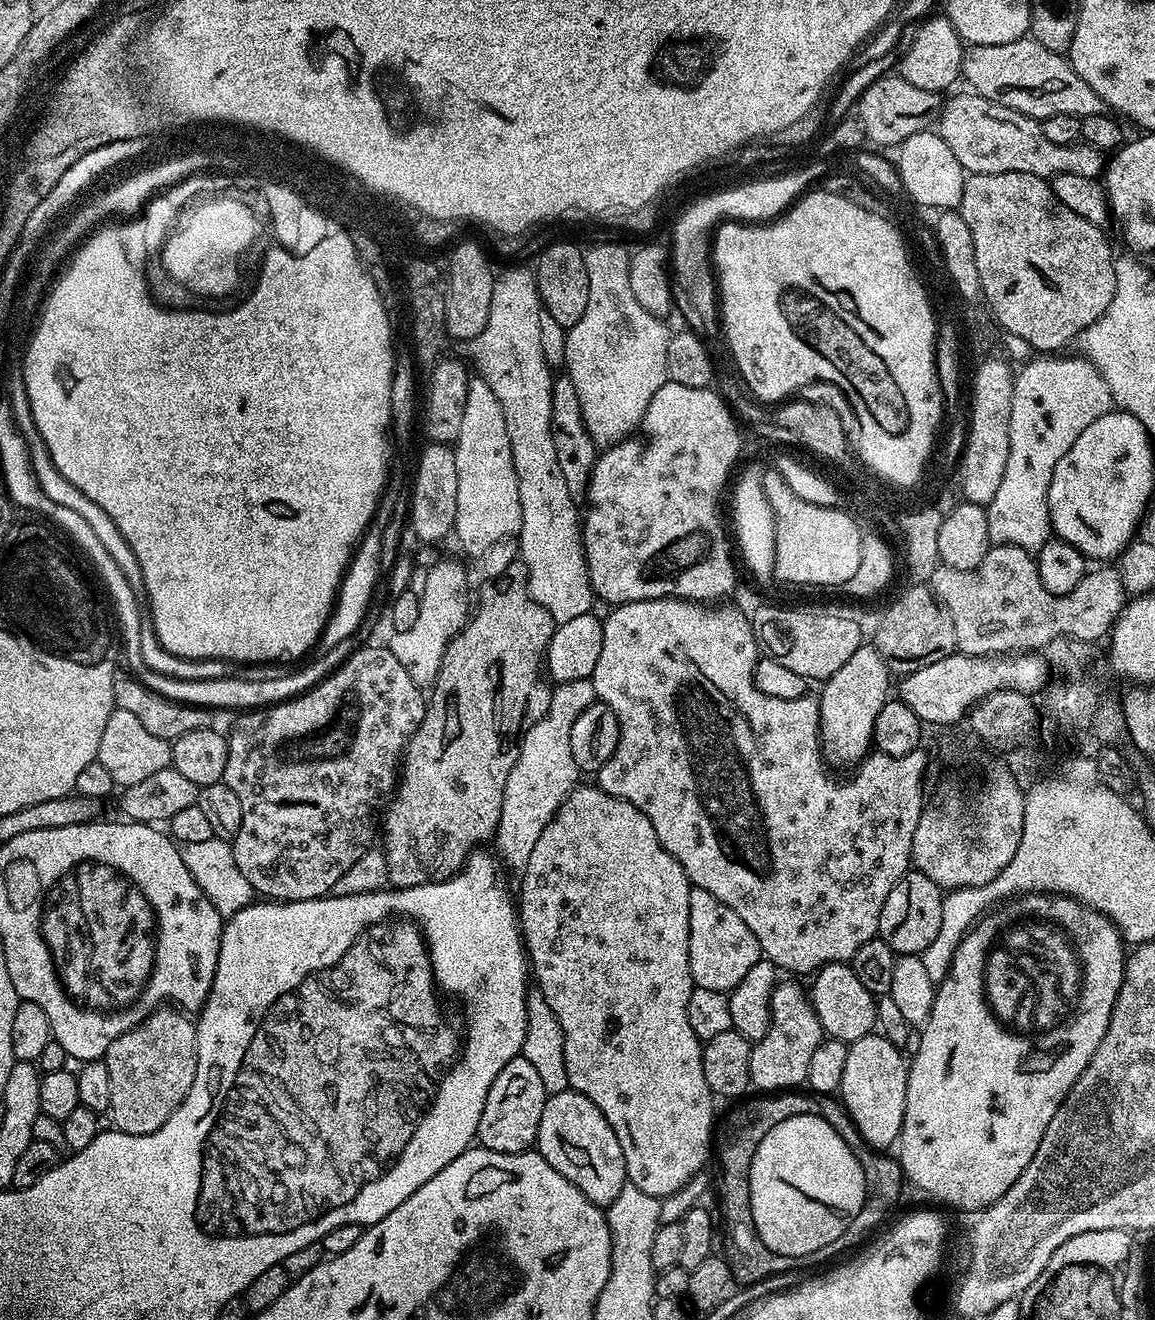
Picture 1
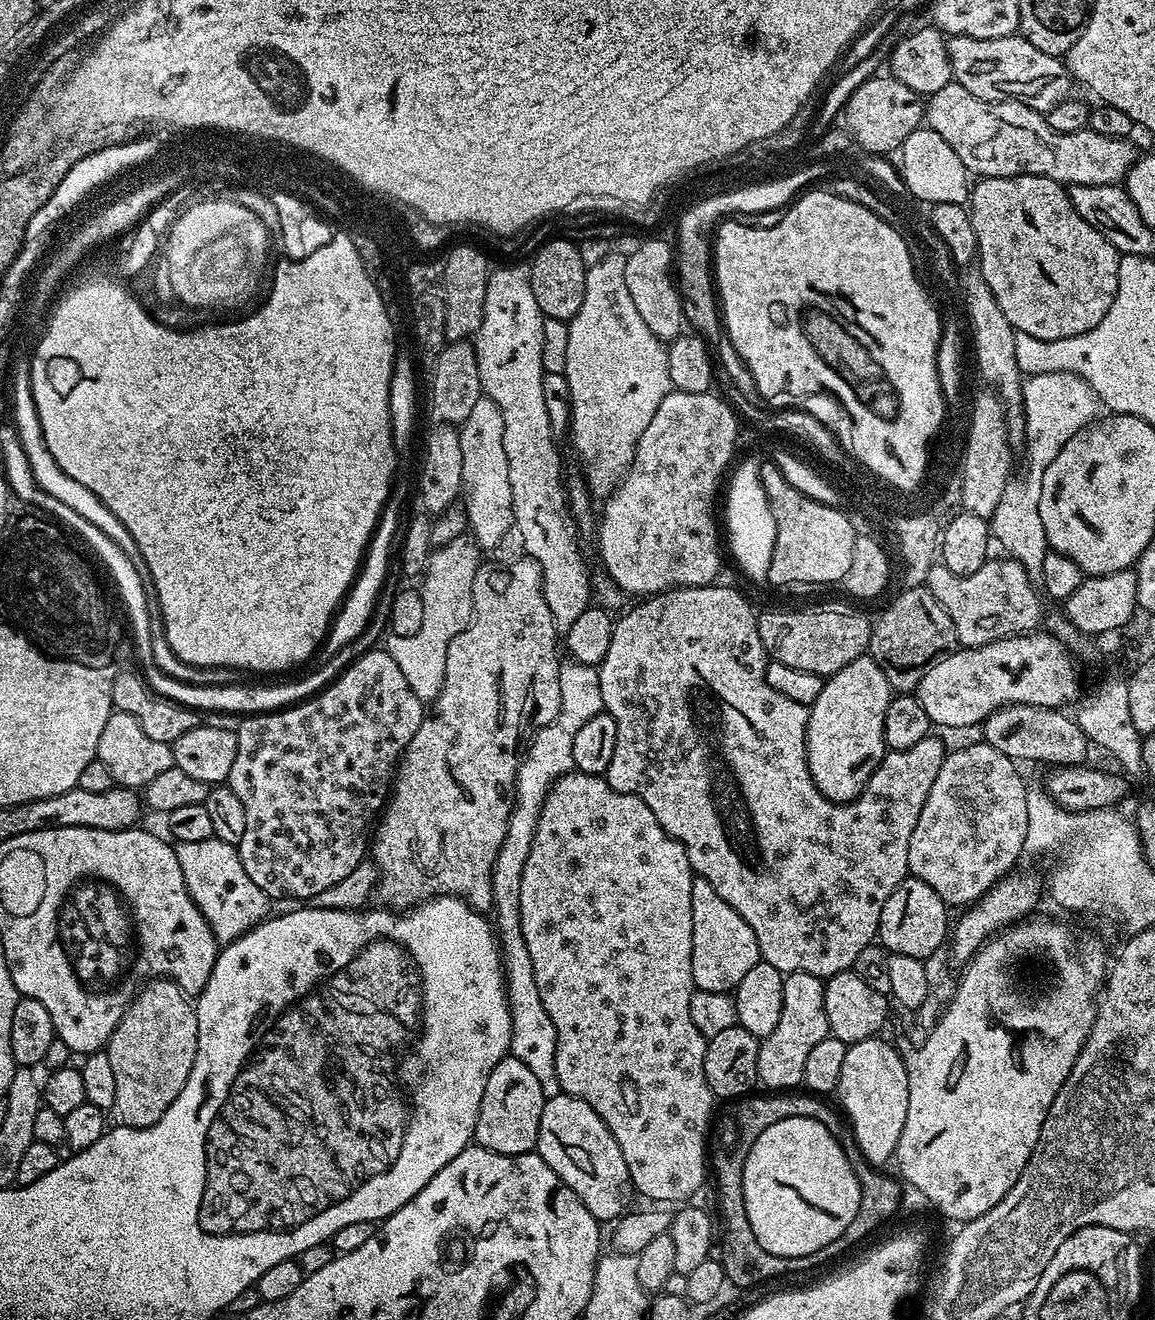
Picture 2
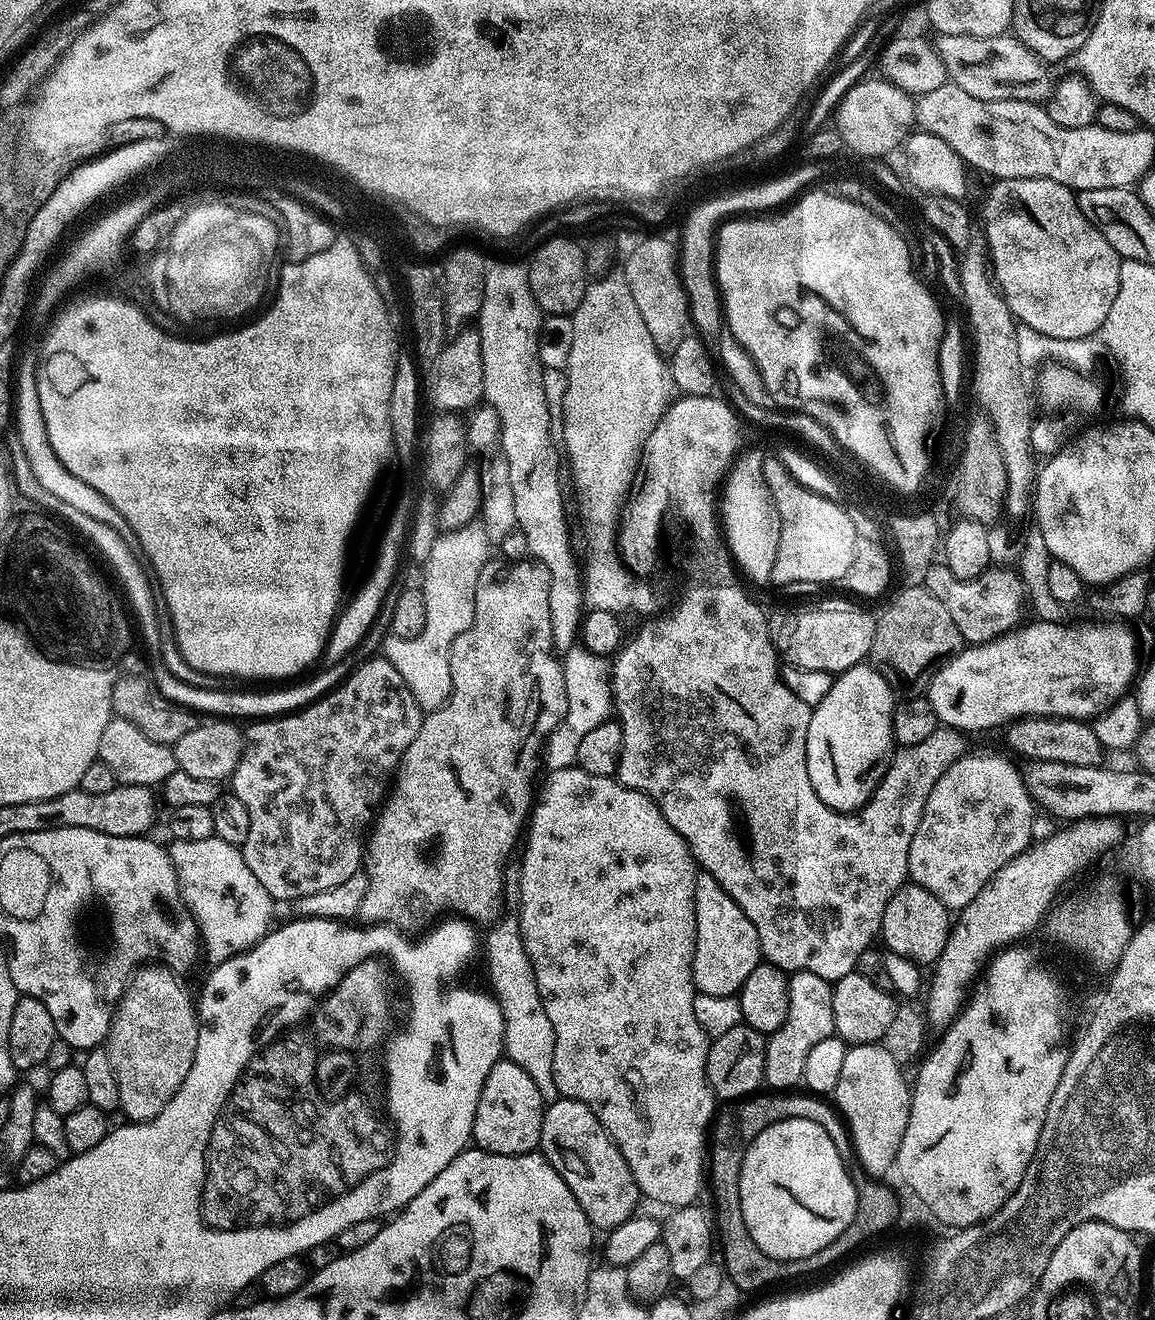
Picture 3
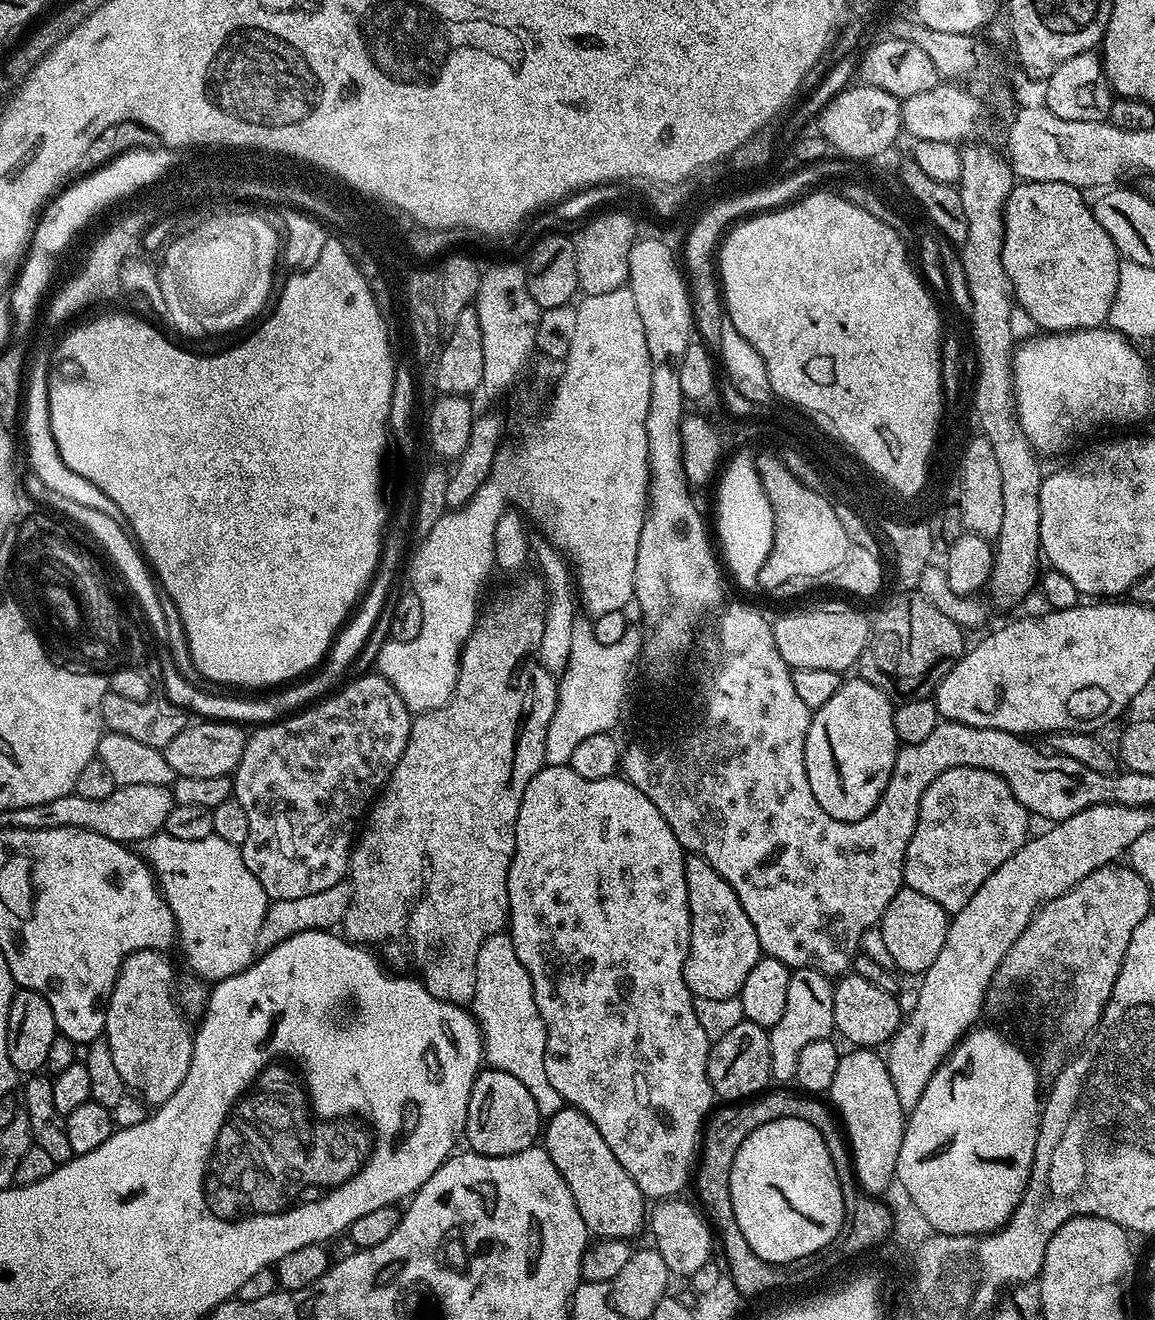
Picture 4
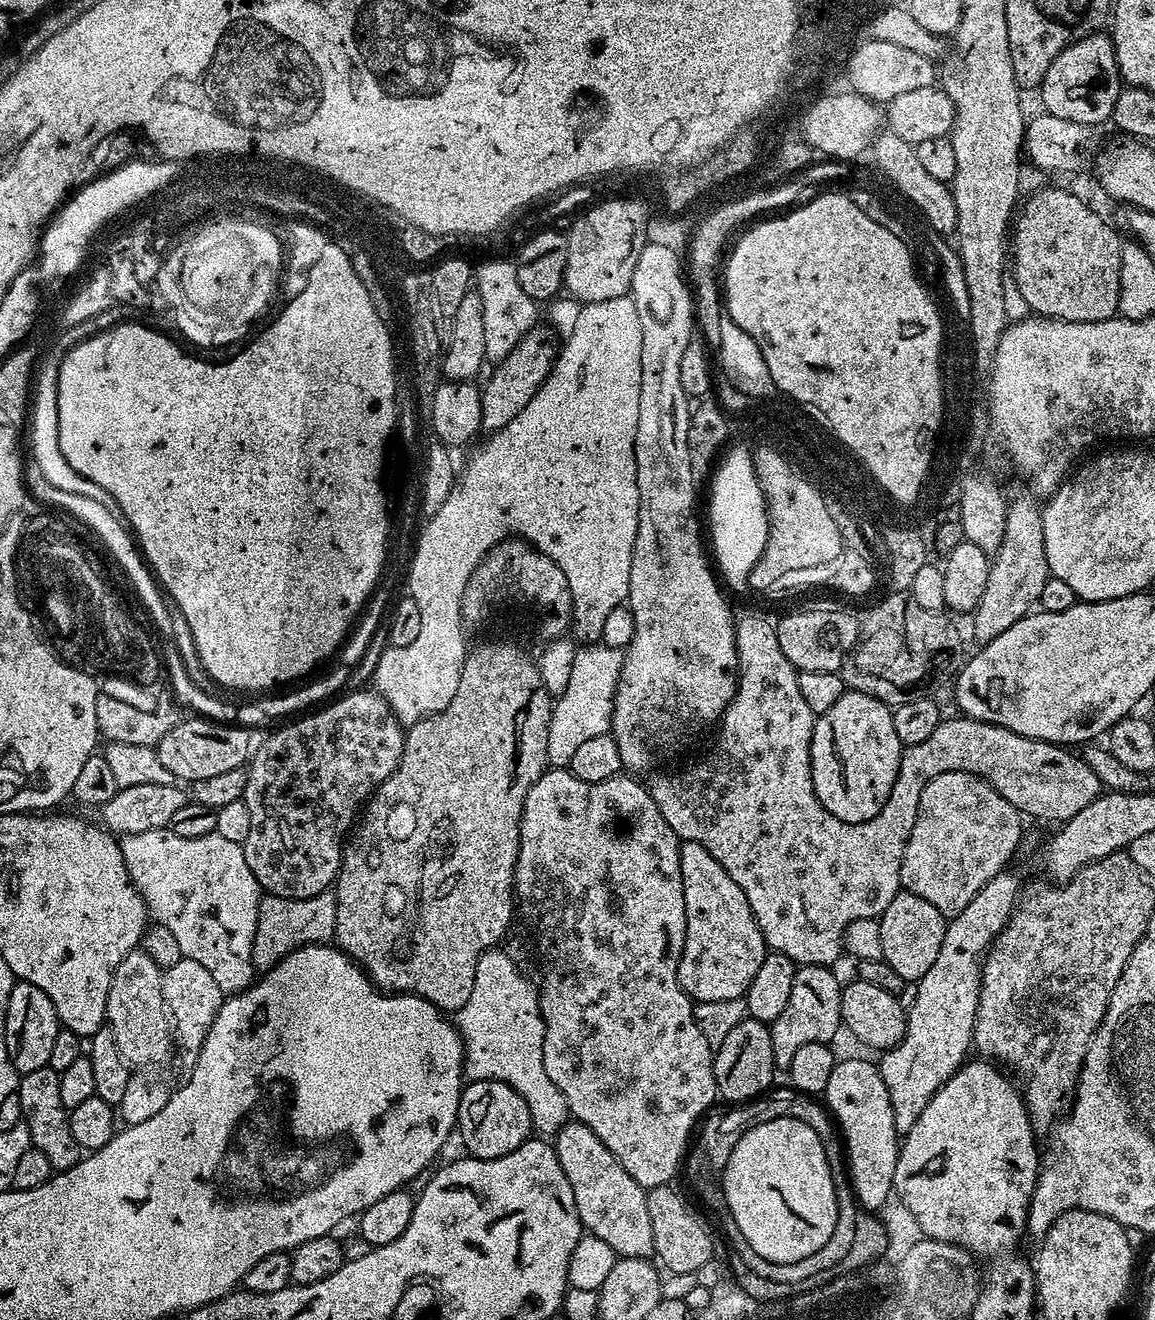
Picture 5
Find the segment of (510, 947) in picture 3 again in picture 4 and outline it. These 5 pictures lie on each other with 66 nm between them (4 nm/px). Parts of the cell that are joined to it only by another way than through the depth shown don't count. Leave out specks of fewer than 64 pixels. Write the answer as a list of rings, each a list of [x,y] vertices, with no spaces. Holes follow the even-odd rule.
[[[503,931],[487,936],[478,950],[476,963],[476,981],[474,982],[474,998],[470,1005],[480,1025],[480,1034],[484,1037],[484,1064],[490,1068],[506,1070],[506,1074],[514,1074],[530,1095],[534,1102],[538,1102],[541,1117],[553,1116],[559,1108],[565,1107],[563,1098],[550,1086],[550,1077],[546,1074],[546,1026],[542,1022],[542,1014],[538,1014],[538,1006],[534,1002],[534,986],[526,966],[518,962],[518,954],[512,945],[511,935]]]

